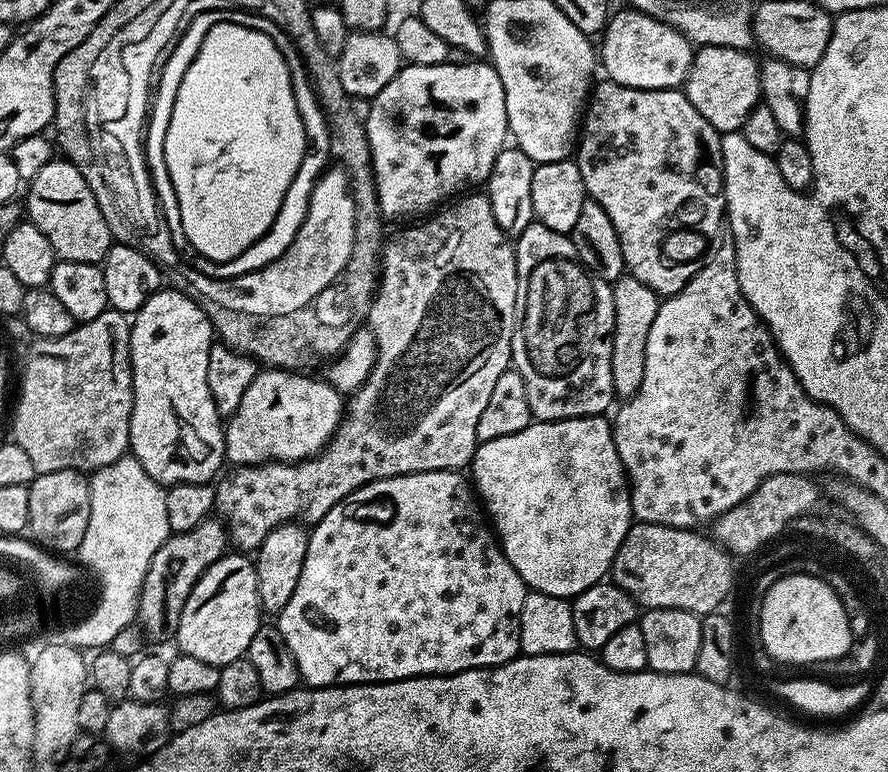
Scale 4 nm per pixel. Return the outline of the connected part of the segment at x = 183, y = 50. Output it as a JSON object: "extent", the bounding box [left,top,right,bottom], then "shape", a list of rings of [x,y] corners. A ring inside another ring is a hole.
{"extent":[143,13,220,260],"shape":[[[204,13],[194,16],[194,20],[190,22],[190,26],[182,26],[182,36],[176,42],[176,52],[172,56],[172,60],[166,66],[164,78],[162,78],[162,86],[160,86],[160,96],[158,96],[158,104],[156,104],[156,112],[154,112],[154,120],[152,120],[152,130],[150,130],[150,138],[146,142],[146,152],[143,153],[144,161],[147,164],[148,174],[151,177],[152,191],[158,205],[158,212],[163,216],[166,222],[166,230],[170,230],[170,242],[173,243],[174,250],[180,258],[185,260],[197,259],[196,251],[191,248],[188,241],[184,238],[182,230],[182,214],[178,210],[178,198],[174,194],[174,186],[170,182],[170,174],[166,170],[166,158],[164,157],[164,143],[166,142],[166,130],[170,126],[170,114],[174,110],[174,98],[178,94],[178,86],[182,82],[182,78],[186,74],[186,70],[190,66],[190,62],[194,62],[194,58],[198,54],[198,50],[202,46],[202,42],[206,38],[206,34],[212,28],[212,20],[219,20],[220,16],[205,16]]]}

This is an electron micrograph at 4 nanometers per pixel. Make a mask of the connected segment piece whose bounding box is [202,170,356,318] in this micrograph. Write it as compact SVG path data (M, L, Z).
M344 170L332 171L325 171L317 180L312 197L308 200L308 213L304 215L302 226L298 230L298 234L294 234L294 242L290 242L288 249L278 259L253 272L230 277L232 284L225 284L223 280L213 276L203 277L202 295L213 299L214 303L231 312L245 312L250 317L259 318L261 316L281 316L302 310L311 305L319 292L333 287L343 277L344 267L348 265L352 257L356 241L356 211L352 190L348 185L348 173Z

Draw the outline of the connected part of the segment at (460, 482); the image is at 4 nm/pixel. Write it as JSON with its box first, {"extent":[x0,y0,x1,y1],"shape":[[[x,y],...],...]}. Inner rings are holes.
{"extent":[278,471,529,688],"shape":[[[459,471],[450,472],[415,472],[405,476],[395,476],[385,480],[375,480],[358,490],[354,490],[344,500],[340,500],[327,514],[314,525],[308,533],[308,549],[306,550],[306,562],[302,562],[302,578],[298,578],[298,586],[294,586],[294,595],[290,602],[278,613],[278,627],[282,638],[286,638],[286,646],[290,646],[290,654],[294,654],[294,662],[298,662],[301,681],[309,688],[334,688],[345,684],[390,684],[393,680],[411,680],[413,676],[450,676],[454,672],[465,672],[471,668],[495,668],[498,664],[504,664],[507,660],[515,660],[521,655],[520,650],[520,615],[522,614],[522,602],[528,597],[529,589],[523,578],[510,566],[510,562],[504,557],[504,551],[500,548],[493,529],[486,523],[485,513],[482,511],[481,501],[474,491],[473,485],[467,479],[464,480]]]}

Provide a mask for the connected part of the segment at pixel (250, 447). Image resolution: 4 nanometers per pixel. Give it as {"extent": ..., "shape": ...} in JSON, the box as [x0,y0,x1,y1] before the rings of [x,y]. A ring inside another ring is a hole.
{"extent":[224,368,346,465],"shape":[[[268,368],[267,370],[257,371],[254,382],[250,382],[250,387],[247,388],[246,394],[242,394],[242,402],[238,402],[238,410],[234,410],[234,414],[227,417],[226,423],[224,424],[224,455],[229,465],[295,464],[301,460],[310,459],[311,456],[315,456],[316,453],[328,445],[328,439],[335,434],[337,426],[344,419],[346,400],[333,384],[328,383],[327,379],[320,378],[320,380],[315,380],[314,377],[308,375],[312,374],[301,374],[299,371],[285,370],[283,368]]]}

